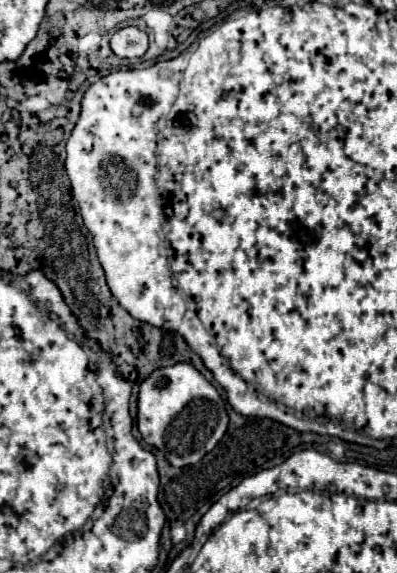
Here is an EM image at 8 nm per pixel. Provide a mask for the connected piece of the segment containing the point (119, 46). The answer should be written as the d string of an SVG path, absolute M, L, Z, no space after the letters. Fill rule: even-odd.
M135 26L121 28L111 38L111 50L119 58L139 58L147 52L147 34Z

